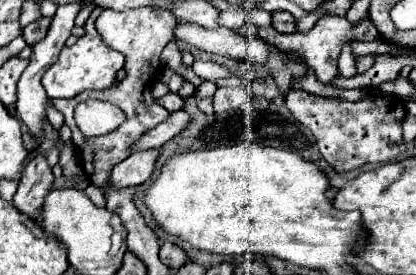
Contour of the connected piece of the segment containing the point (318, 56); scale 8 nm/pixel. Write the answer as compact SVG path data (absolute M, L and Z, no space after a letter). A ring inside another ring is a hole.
M324 16L320 18L312 30L308 32L294 32L294 34L280 34L276 32L274 28L240 28L238 30L240 34L246 34L246 36L262 36L268 40L268 44L280 48L280 50L294 50L302 60L306 60L306 64L310 68L314 68L316 72L316 78L324 84L328 84L332 78L338 76L338 68L336 68L336 60L338 60L338 54L342 50L342 46L346 42L354 42L354 40L360 40L360 42L372 42L372 40L378 40L378 30L376 26L372 24L370 16L362 18L360 22L350 22L346 20L344 16Z

